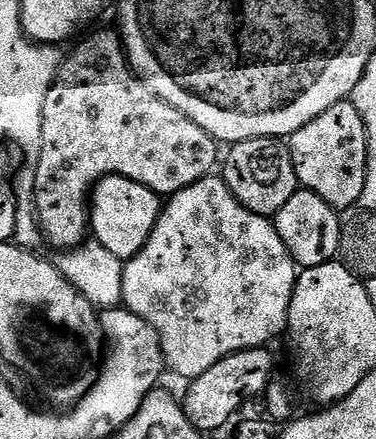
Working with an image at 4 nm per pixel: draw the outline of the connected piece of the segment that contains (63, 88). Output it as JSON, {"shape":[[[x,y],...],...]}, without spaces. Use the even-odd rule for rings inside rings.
{"shape":[[[117,30],[98,31],[95,35],[88,36],[71,55],[67,54],[63,58],[62,66],[58,68],[58,75],[54,78],[54,83],[44,97],[40,153],[36,156],[33,168],[34,210],[45,242],[47,244],[50,242],[52,246],[58,247],[57,249],[73,249],[82,246],[84,242],[82,234],[87,234],[88,220],[90,218],[90,193],[104,177],[109,175],[128,177],[132,181],[152,189],[160,197],[169,197],[175,195],[180,189],[188,189],[188,185],[196,185],[196,181],[200,181],[205,175],[211,174],[215,170],[214,166],[217,163],[219,166],[220,151],[218,155],[218,147],[220,148],[219,140],[212,138],[204,129],[200,129],[200,125],[196,125],[196,121],[184,117],[184,113],[180,113],[180,109],[172,109],[172,105],[168,105],[168,101],[164,101],[159,95],[152,93],[150,86],[135,75],[134,69],[131,67],[122,46],[122,36]]]}

